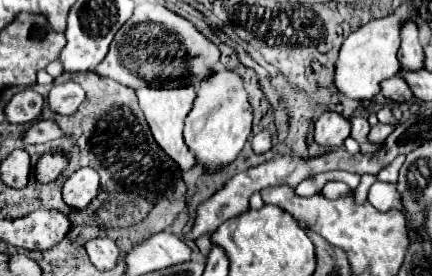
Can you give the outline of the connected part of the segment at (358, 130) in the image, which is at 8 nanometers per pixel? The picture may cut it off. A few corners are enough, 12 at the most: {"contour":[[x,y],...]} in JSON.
{"contour":[[351,118],[351,136],[361,152],[375,152],[379,146],[367,142],[367,118]]}

